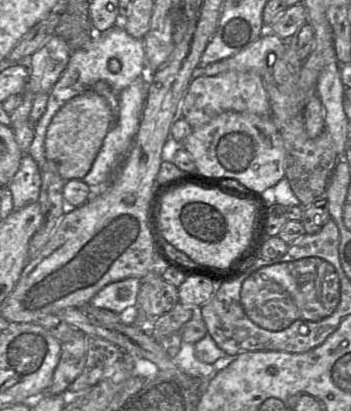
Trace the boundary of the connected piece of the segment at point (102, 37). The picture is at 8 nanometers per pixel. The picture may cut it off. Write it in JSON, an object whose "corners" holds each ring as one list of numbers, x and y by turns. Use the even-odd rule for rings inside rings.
{"corners":[[120,19,119,22,108,31,93,33,93,38,87,44,85,44,83,47,81,47,78,50,72,51,69,56,69,60,66,68,61,73,59,79,57,80,57,82,52,87,51,91,49,92,45,111,41,116,41,118,39,119,39,121,34,125,33,141,29,146,28,150,24,153,24,154,29,154,35,160,40,171,41,171,41,166,45,161,44,142,45,142,47,128,53,116,55,115,55,113,67,101,81,94,85,90,90,89,91,86,98,81,106,82,114,92,116,92,117,94,120,94,124,88,129,86,133,81,141,77,144,73,147,73,144,41,143,39,134,38,131,35,129,35,127,31,123,28,122,24,120,23,121,20,122,19],[110,59,117,59,120,62,120,69,117,72,112,72,109,70,108,63]]}

